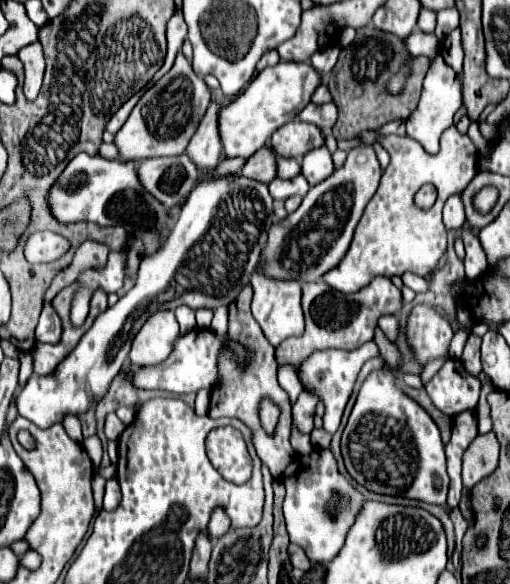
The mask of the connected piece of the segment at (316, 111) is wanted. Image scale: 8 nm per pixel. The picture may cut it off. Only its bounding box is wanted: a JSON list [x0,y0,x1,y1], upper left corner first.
[297,103,337,131]

